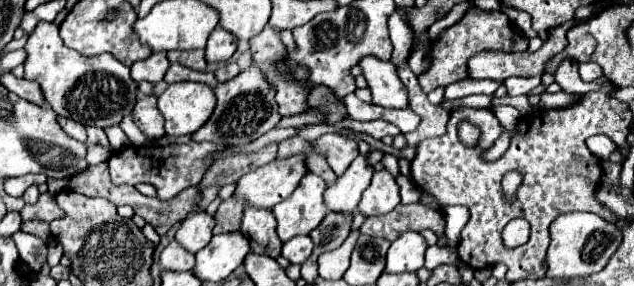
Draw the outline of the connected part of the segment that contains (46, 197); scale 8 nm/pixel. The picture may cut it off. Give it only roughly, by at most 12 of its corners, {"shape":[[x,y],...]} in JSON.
{"shape":[[42,193],[34,205],[20,211],[24,221],[60,219],[54,195]]}

